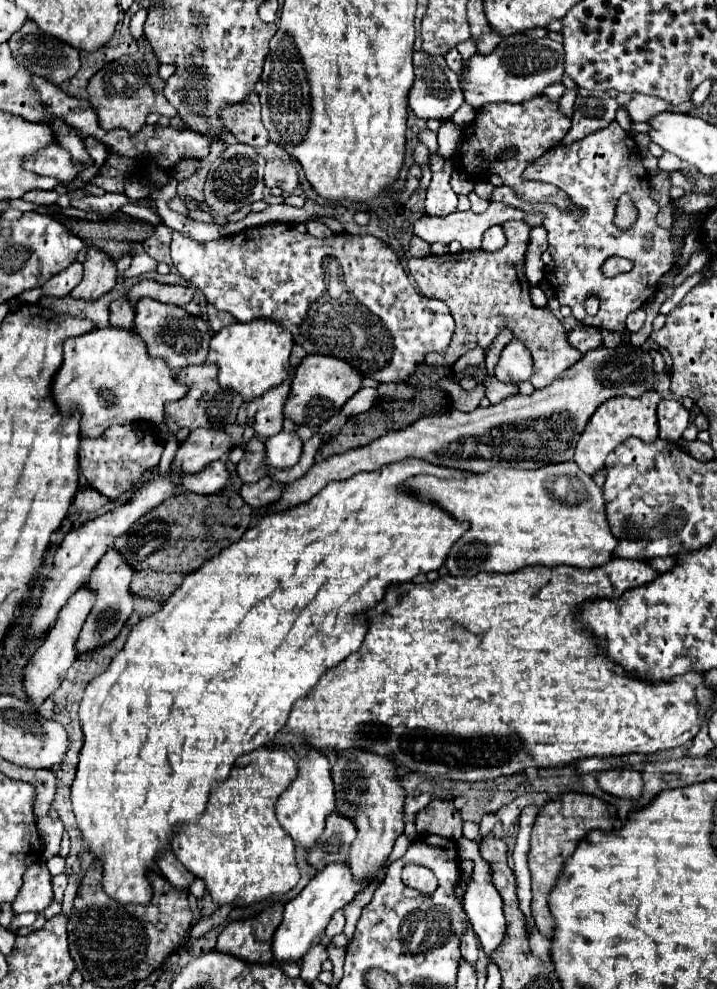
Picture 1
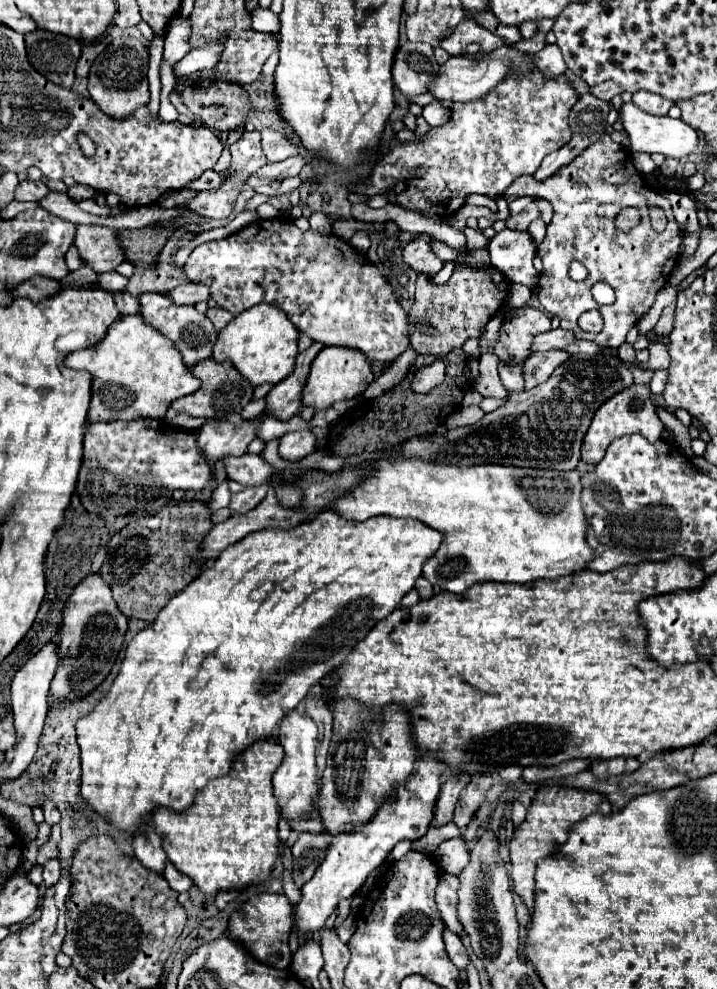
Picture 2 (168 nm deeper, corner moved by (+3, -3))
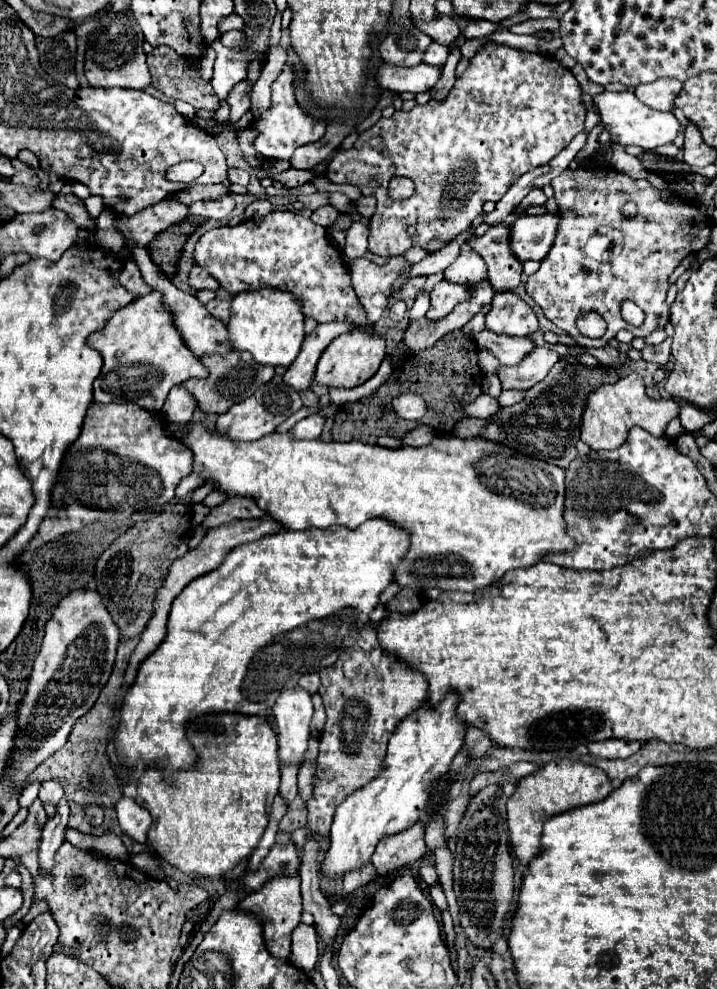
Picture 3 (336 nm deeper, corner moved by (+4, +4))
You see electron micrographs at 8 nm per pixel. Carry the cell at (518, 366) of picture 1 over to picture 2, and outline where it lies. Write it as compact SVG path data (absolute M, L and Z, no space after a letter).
M530 306L518 308L514 318L502 324L500 338L496 344L496 356L506 366L520 366L530 356L530 346L536 334L552 328L550 318Z

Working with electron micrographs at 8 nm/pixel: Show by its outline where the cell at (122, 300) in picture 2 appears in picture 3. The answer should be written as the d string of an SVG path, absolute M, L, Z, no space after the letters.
M127 259L125 267L123 267L121 275L119 275L119 281L121 281L121 285L123 285L127 291L131 291L135 297L143 297L145 293L151 293L151 291L153 291L153 289L143 281L137 263L131 261L131 259Z

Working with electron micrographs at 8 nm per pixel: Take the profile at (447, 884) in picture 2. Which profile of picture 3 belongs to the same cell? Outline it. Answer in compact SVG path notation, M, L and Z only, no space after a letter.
M425 855L425 859L423 859L423 863L419 865L419 879L425 881L427 885L437 883L437 871L435 871L435 865L427 859L427 855Z

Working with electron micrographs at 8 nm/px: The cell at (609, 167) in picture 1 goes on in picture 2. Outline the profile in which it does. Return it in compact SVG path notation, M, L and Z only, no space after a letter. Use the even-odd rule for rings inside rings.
M604 134L570 164L562 166L556 174L544 180L536 180L532 175L516 178L504 196L508 202L522 196L540 196L552 202L554 218L548 224L544 242L538 246L538 254L544 262L544 270L538 278L538 300L542 308L548 314L556 314L560 318L560 326L572 330L576 338L594 340L596 344L608 348L618 348L626 340L626 332L648 312L656 292L666 286L668 276L676 264L682 232L674 220L670 202L644 182L628 152L618 142L614 142L610 134ZM654 204L662 206L666 212L668 224L664 232L656 232L650 226L648 208ZM624 206L636 206L642 214L640 224L630 232L618 232L614 228L614 216ZM646 244L650 244L648 252L644 250ZM574 260L584 264L588 270L588 276L582 282L572 280L568 274L568 268ZM598 280L608 282L614 288L616 302L612 306L598 306L592 300L590 286ZM592 308L596 308L604 318L604 328L598 334L584 332L578 326L580 314Z

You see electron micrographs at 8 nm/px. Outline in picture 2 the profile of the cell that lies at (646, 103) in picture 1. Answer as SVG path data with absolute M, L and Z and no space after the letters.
M642 90L634 94L632 102L634 102L640 110L650 112L650 114L654 114L654 116L666 116L668 110L670 110L670 106L674 106L674 102L670 102L670 100L662 98L662 96L658 96L658 94L642 92Z

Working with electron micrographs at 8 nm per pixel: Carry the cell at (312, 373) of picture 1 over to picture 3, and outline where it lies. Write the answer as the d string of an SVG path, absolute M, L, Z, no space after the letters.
M349 331L339 335L337 339L331 341L331 345L323 351L317 371L315 371L315 381L327 387L357 387L371 379L381 361L385 359L385 339L377 333L367 333L367 331Z

